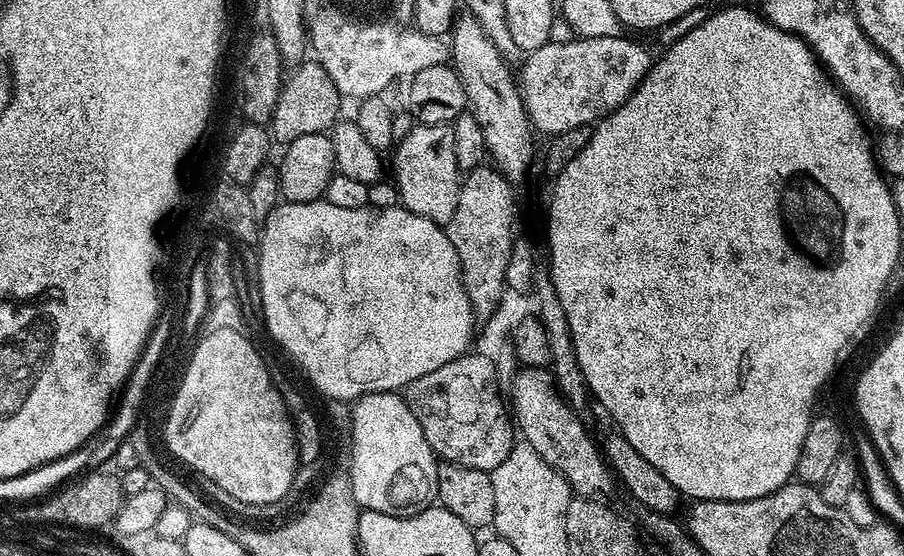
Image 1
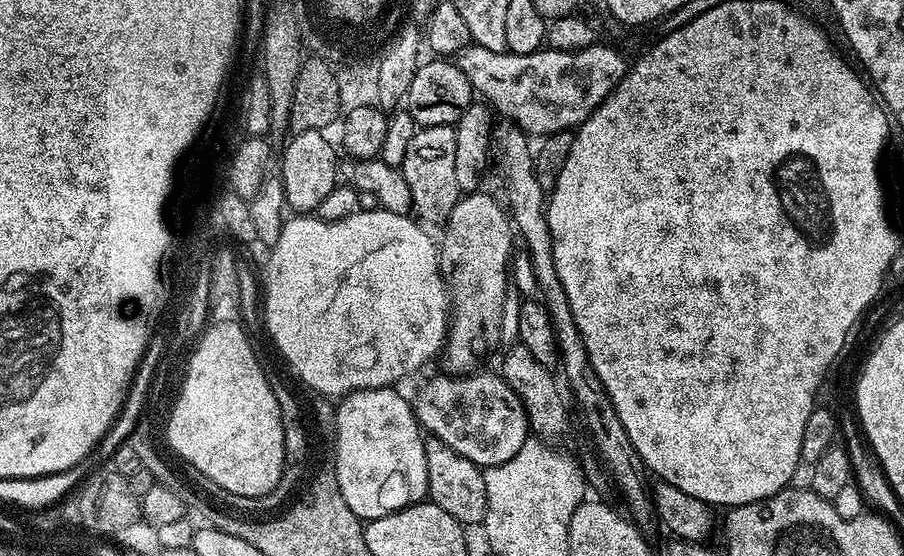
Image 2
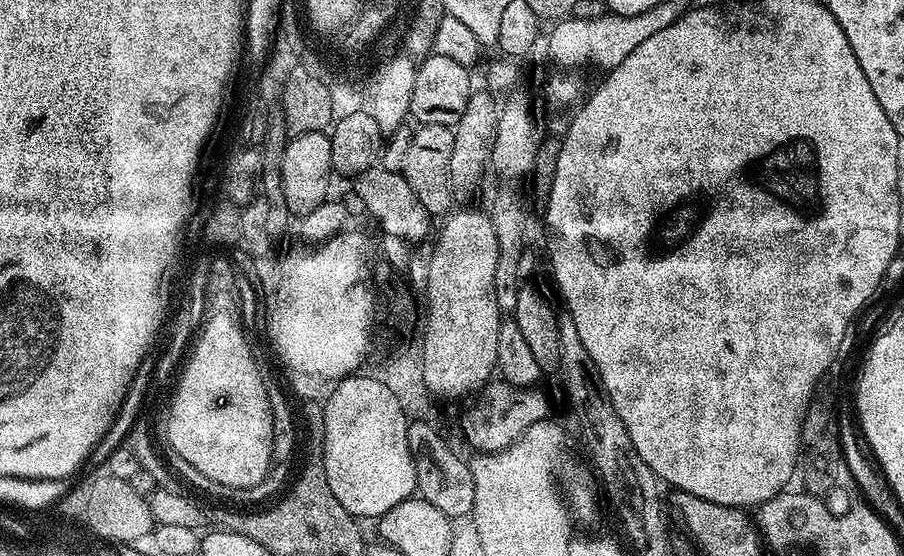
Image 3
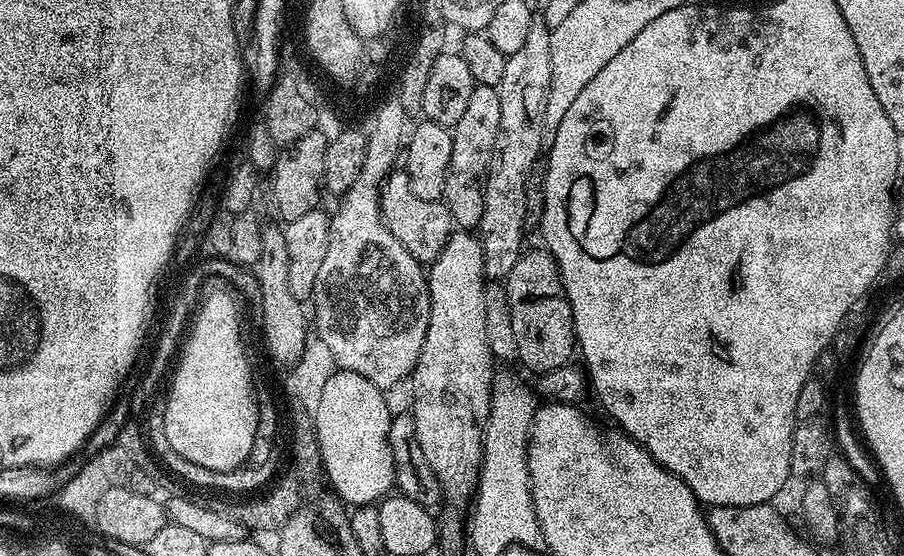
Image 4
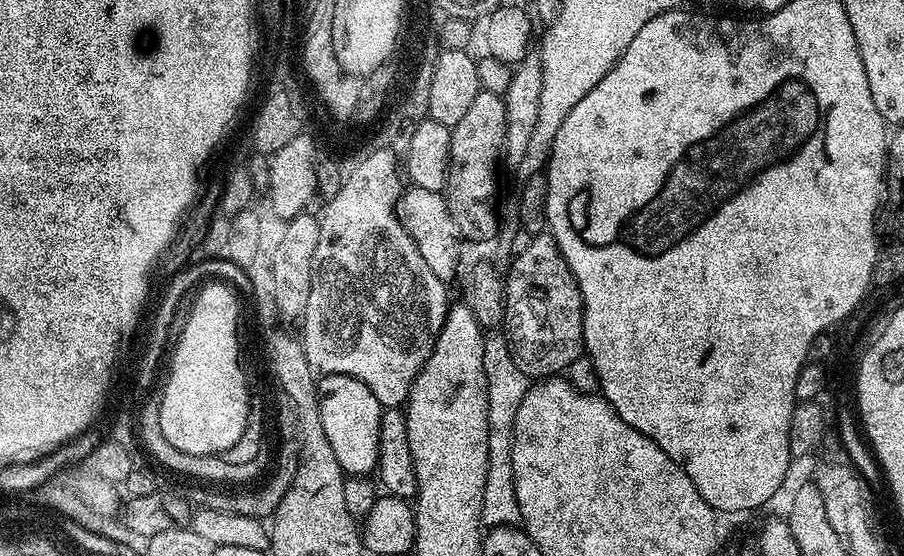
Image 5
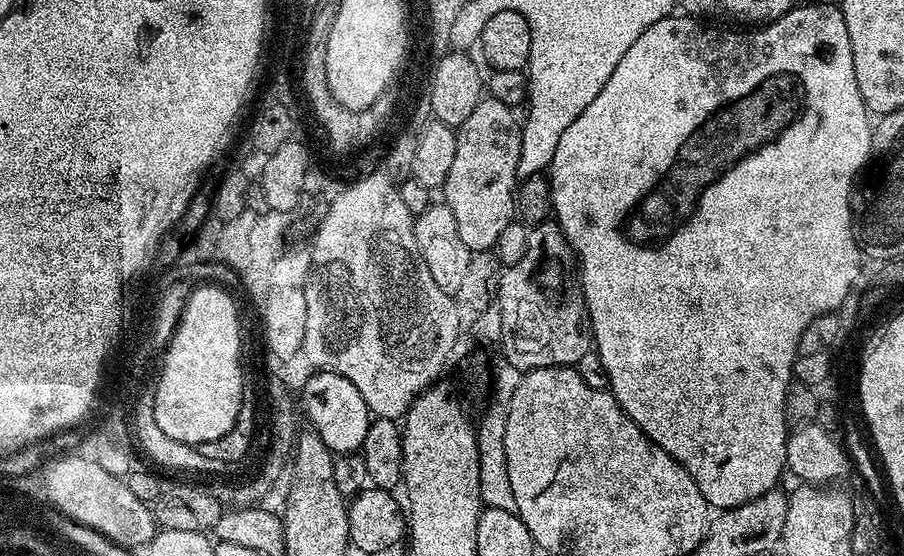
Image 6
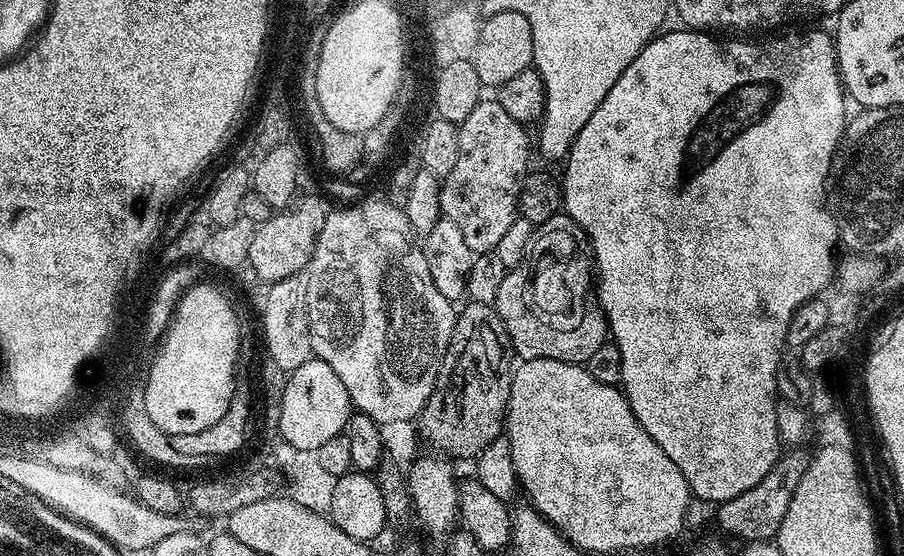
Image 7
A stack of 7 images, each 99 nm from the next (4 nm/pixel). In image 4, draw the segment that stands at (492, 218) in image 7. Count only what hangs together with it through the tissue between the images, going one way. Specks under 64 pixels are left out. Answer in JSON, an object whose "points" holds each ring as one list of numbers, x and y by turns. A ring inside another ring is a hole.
{"points":[[477,84,476,89,470,94,470,102,466,105,462,118,458,118,458,122,450,129,452,149,442,202,448,207,453,221,461,229,476,230,482,222,484,181,491,164,491,155,494,154,501,117,501,103,497,89]]}

